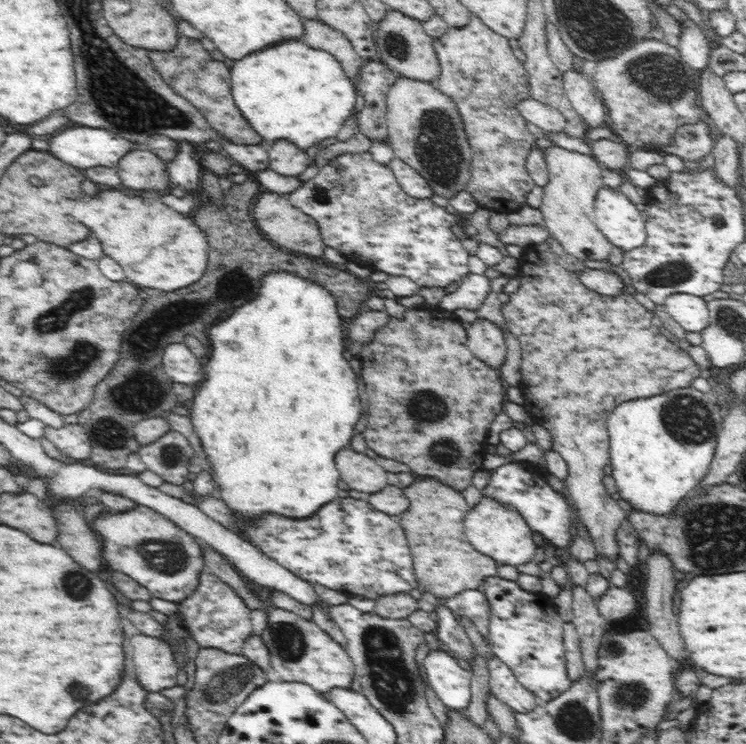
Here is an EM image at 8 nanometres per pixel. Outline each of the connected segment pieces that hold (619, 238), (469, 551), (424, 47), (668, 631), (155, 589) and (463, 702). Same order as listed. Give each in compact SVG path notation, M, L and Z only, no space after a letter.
M602 185L594 208L597 227L613 246L629 251L645 243L644 218L619 188Z
M419 477L414 479L411 485L403 488L404 494L408 497L408 510L401 512L395 519L401 524L404 535L410 546L414 572L420 586L427 588L430 593L440 600L460 594L460 592L472 589L478 590L479 586L487 576L496 576L498 564L492 557L482 555L466 539L464 531L464 519L471 507L466 503L458 491L442 483L438 477Z
M387 9L386 14L375 26L375 44L378 48L377 61L383 62L386 67L400 76L412 80L435 82L441 73L439 59L433 47L432 37L424 31L423 22L398 11Z
M654 549L651 555L645 560L646 578L647 583L645 585L645 597L646 597L646 618L649 622L650 634L658 640L658 643L662 645L664 651L676 659L678 664L684 665L689 664L689 658L687 656L687 650L685 647L685 642L681 637L681 632L679 631L678 615L676 613L676 605L678 600L672 598L676 591L676 578L674 578L674 566L672 566L672 561L666 553Z
M134 505L127 511L99 515L93 522L103 540L104 560L146 587L152 597L177 605L198 586L199 572L205 568L202 544L163 514Z
M431 650L423 660L428 684L447 709L466 709L471 699L472 671L462 669L453 654Z

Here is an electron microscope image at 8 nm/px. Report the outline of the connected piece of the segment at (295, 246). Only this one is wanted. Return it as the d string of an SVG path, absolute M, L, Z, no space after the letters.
M269 191L258 196L253 210L257 227L270 242L274 242L276 246L291 254L322 260L325 244L322 242L319 226L314 218L296 208L283 196Z

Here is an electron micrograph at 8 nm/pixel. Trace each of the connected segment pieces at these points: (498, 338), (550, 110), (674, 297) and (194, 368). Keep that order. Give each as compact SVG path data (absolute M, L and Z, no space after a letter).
M481 317L467 329L467 347L480 361L495 369L503 365L507 355L502 329Z
M522 99L516 110L528 121L546 132L560 132L566 128L566 118L560 108L542 104L534 99Z
M688 293L670 294L663 307L684 330L701 332L709 323L709 308L701 296Z
M184 343L170 344L164 350L164 370L174 382L196 384L204 378L203 360L194 355Z

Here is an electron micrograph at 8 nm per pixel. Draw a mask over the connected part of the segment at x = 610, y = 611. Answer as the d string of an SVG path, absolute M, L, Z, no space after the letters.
M611 585L596 601L599 613L608 621L626 620L636 608L640 608L638 601L630 591L624 587Z

